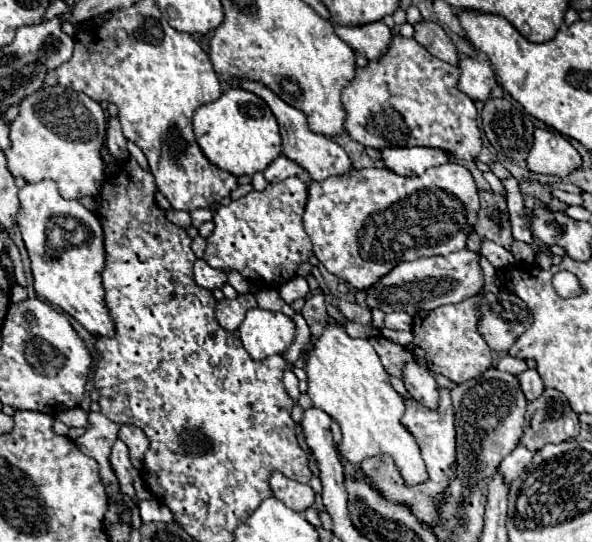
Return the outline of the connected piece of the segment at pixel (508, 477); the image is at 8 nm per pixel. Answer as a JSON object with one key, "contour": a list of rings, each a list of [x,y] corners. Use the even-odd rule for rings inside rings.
{"contour":[[[520,445],[508,457],[504,457],[500,467],[498,467],[498,471],[502,473],[504,483],[510,485],[516,479],[516,475],[520,475],[520,471],[524,471],[524,467],[532,461],[532,455],[534,455],[532,451],[528,451],[526,447]]]}

